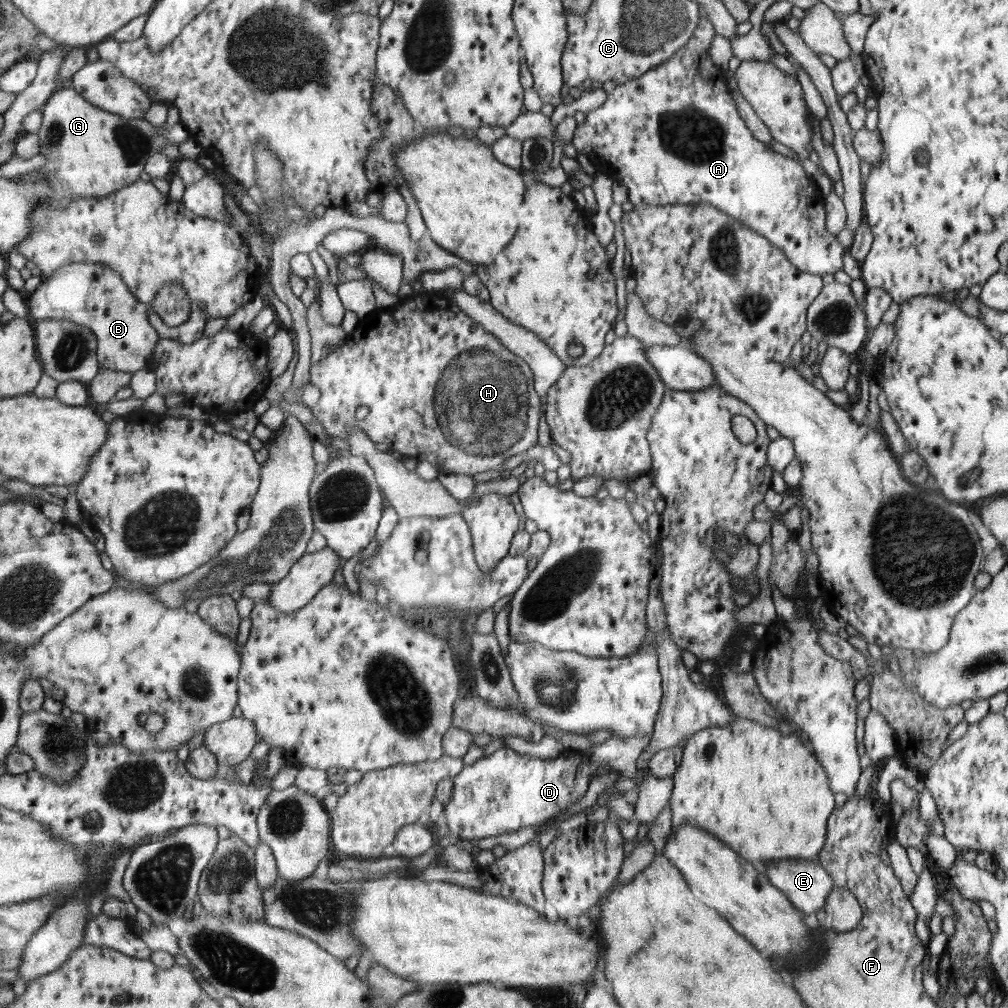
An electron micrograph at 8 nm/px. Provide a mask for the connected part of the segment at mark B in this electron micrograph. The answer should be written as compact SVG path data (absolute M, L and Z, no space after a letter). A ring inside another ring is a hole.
M74 260L72 264L67 264L49 277L45 277L38 287L28 300L29 313L33 321L51 318L87 326L98 339L100 370L116 370L133 375L148 368L153 359L155 346L159 344L159 332L148 318L149 303L136 299L120 274L104 264L89 264Z

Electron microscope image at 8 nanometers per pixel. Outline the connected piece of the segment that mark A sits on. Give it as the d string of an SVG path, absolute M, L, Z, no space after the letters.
M703 14L701 24L695 30L694 37L684 45L680 52L674 53L668 61L656 66L654 69L648 70L642 77L638 77L634 81L616 85L616 89L608 93L608 98L600 108L585 112L586 119L582 124L577 125L576 132L572 135L572 144L578 150L578 153L586 154L592 161L597 172L610 175L614 181L625 184L628 187L628 198L634 206L643 205L676 205L688 203L707 203L718 207L721 211L725 211L732 215L732 218L738 218L743 226L750 227L752 231L757 231L764 238L768 239L774 246L784 250L788 261L798 270L804 273L814 274L823 277L825 274L835 275L836 272L843 270L843 255L845 249L840 245L837 236L831 234L826 229L825 214L825 197L819 192L817 186L808 178L804 168L788 156L784 156L768 147L768 144L760 142L752 132L746 128L745 119L738 114L738 103L728 92L726 82L724 82L724 74L718 68L718 64L714 66L710 57L711 42L715 39L714 23L706 15Z

